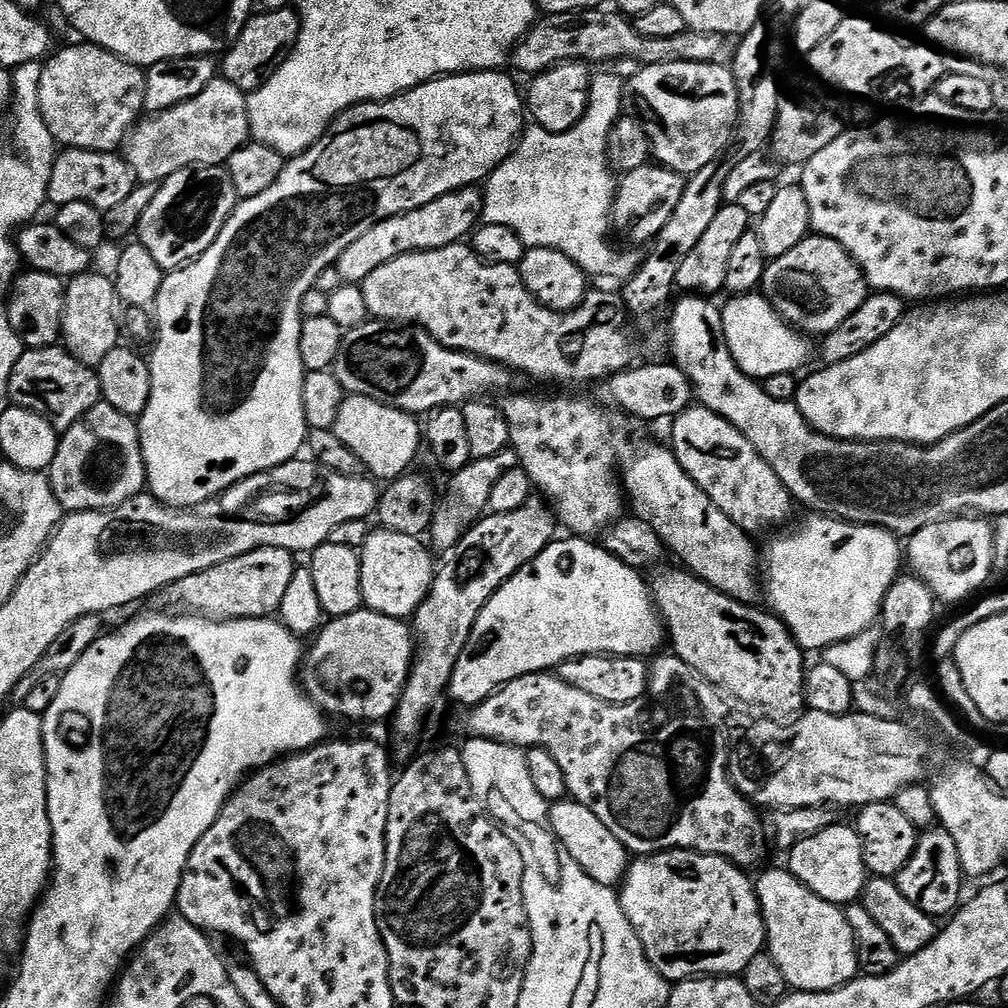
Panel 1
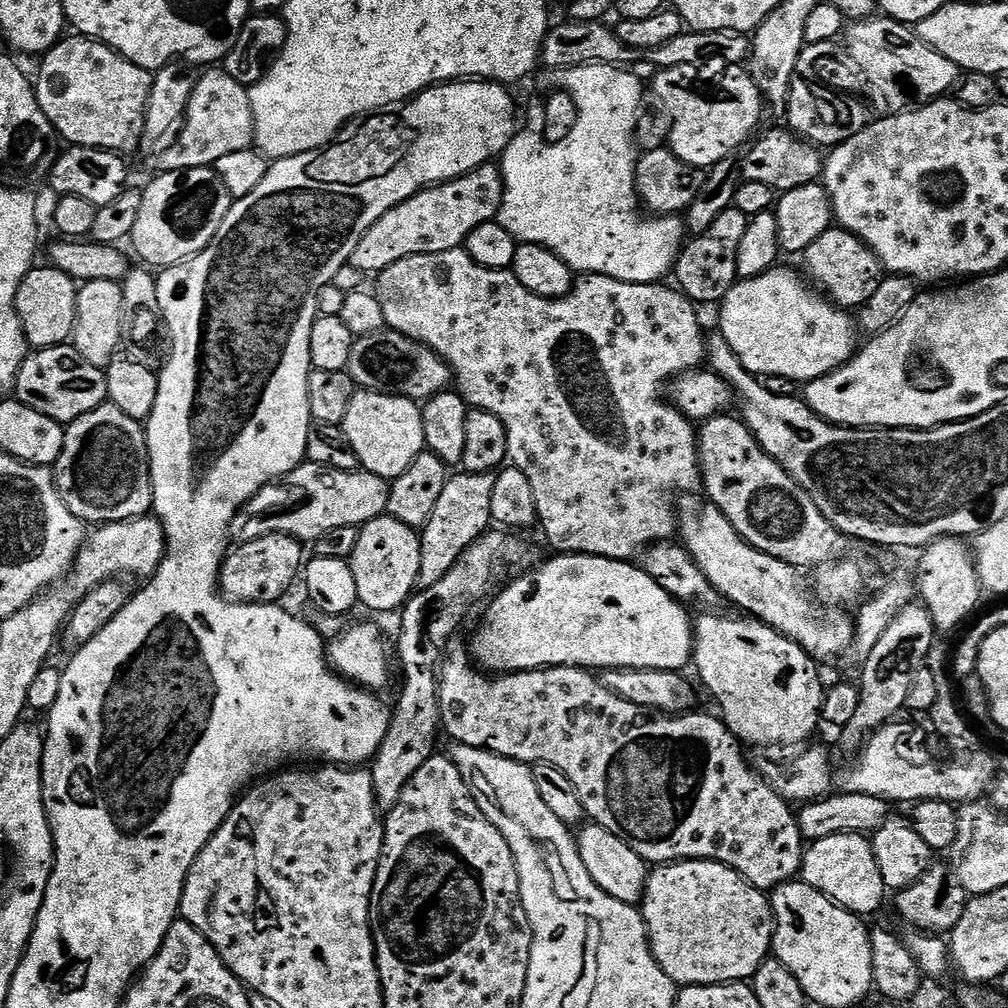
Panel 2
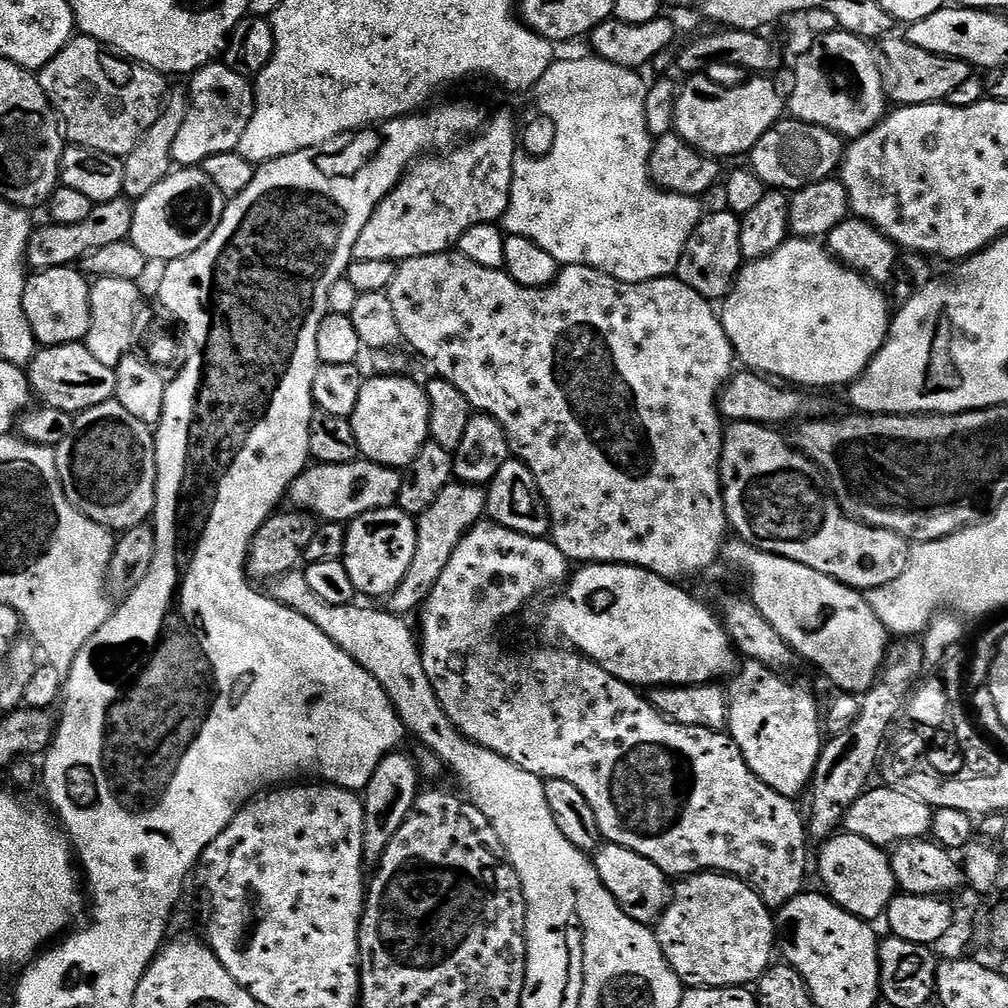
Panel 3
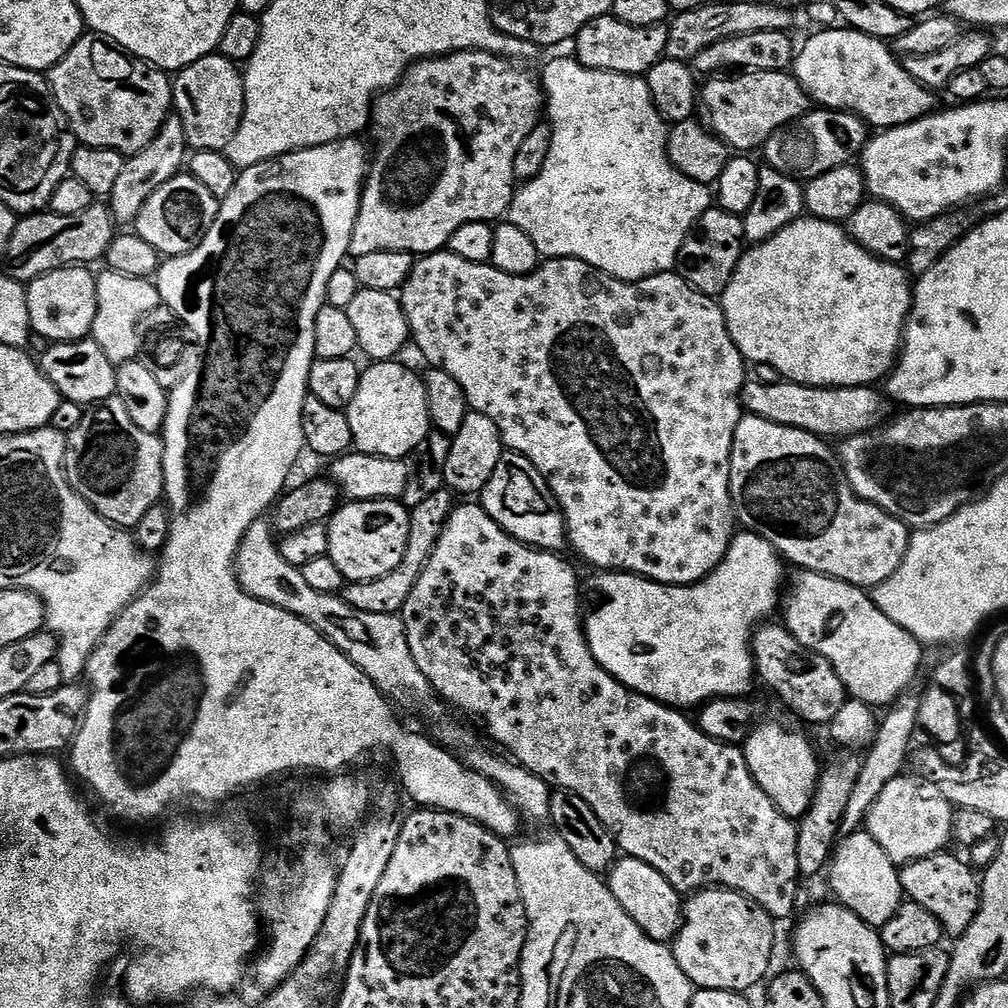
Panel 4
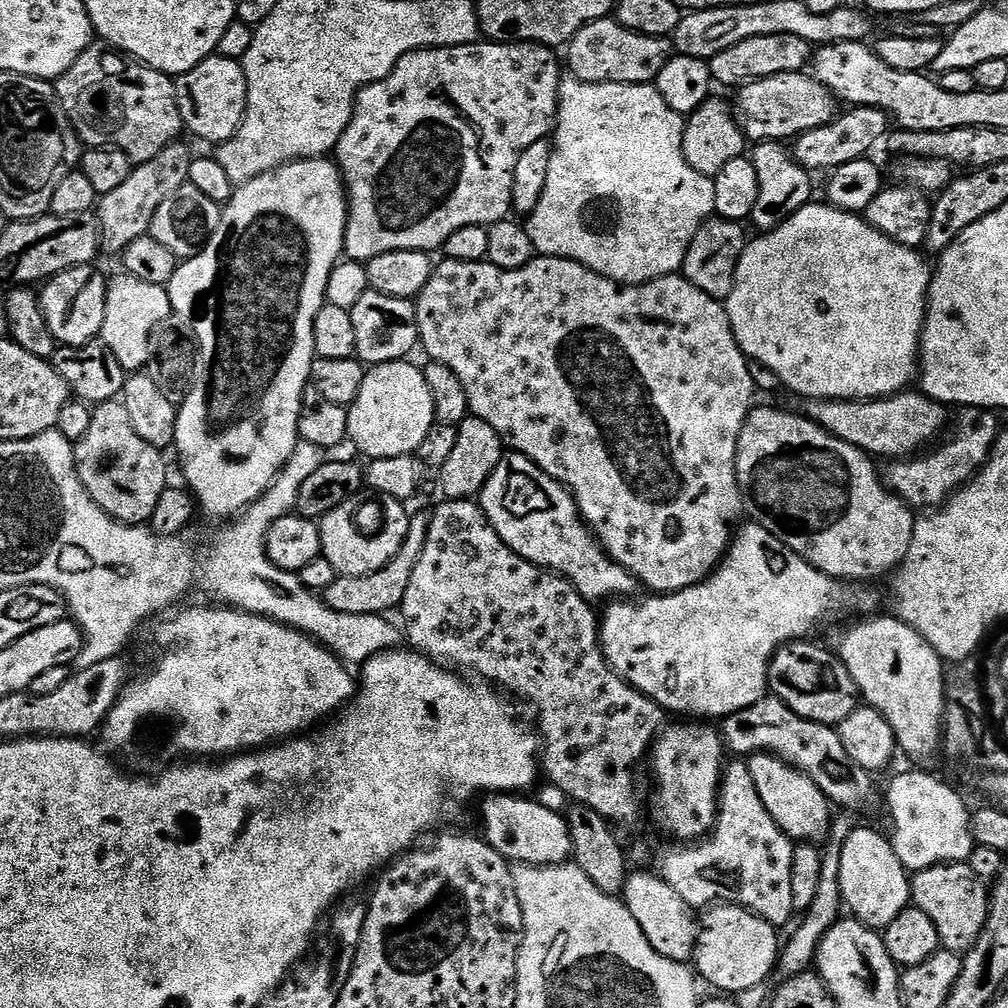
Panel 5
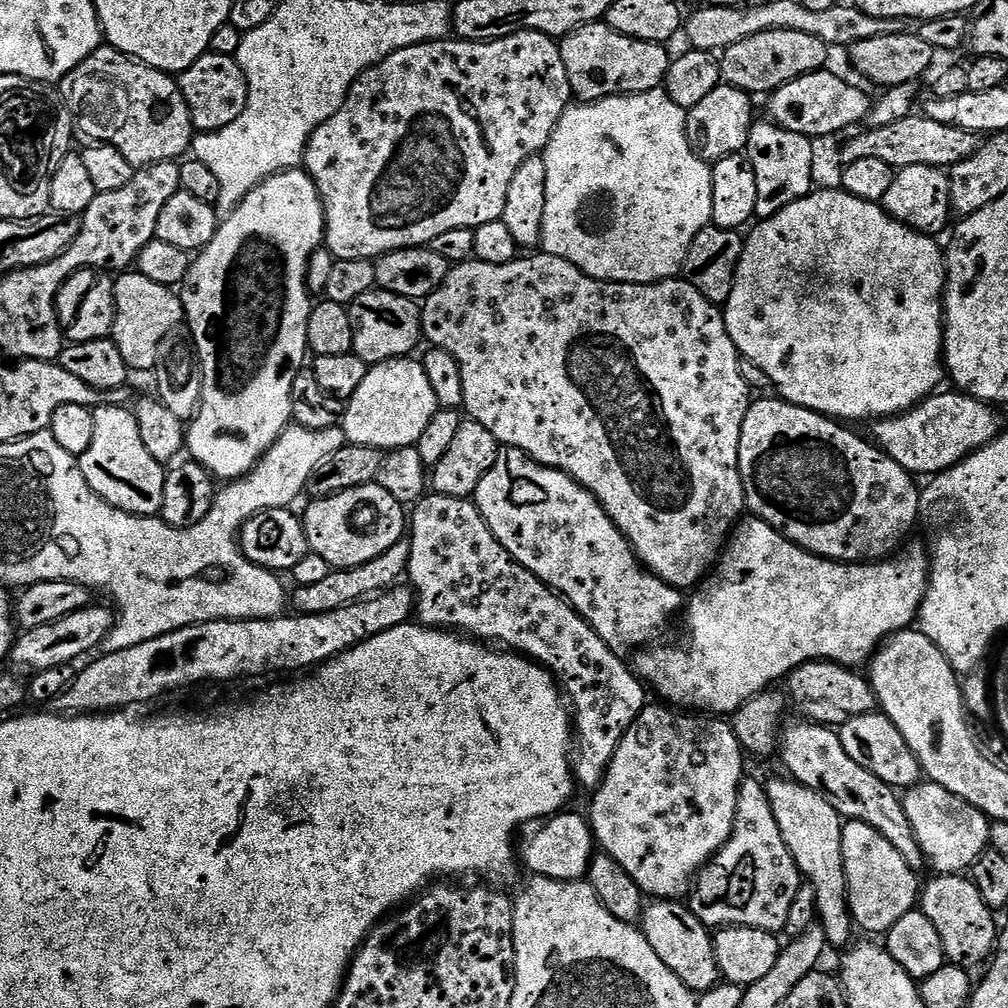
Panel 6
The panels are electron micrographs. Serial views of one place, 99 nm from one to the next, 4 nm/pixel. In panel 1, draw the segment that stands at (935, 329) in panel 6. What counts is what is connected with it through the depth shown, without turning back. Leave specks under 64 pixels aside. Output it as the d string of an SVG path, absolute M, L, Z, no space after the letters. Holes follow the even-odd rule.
M749 294L732 296L729 301L728 305L723 305L722 311L726 342L736 365L757 382L770 378L770 374L799 373L799 368L808 360L809 341L777 314L768 297Z

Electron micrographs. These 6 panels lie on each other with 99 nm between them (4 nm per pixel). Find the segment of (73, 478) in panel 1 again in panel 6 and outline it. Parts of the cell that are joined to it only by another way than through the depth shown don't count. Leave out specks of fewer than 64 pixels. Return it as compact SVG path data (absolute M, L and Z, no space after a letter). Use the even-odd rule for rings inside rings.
M105 404L97 407L92 416L94 438L89 449L78 457L90 490L118 510L126 510L135 516L157 515L162 506L166 468L154 458L154 454L150 454L150 450L146 450L135 411L118 404Z

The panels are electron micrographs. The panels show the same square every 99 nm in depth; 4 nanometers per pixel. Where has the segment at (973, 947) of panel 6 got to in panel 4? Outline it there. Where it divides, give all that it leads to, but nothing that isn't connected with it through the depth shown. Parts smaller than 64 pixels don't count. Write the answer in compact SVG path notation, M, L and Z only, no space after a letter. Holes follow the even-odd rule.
M945 850L930 858L911 860L899 869L900 891L911 903L922 906L938 918L949 937L959 938L970 926L980 905L981 877L967 859L959 860Z

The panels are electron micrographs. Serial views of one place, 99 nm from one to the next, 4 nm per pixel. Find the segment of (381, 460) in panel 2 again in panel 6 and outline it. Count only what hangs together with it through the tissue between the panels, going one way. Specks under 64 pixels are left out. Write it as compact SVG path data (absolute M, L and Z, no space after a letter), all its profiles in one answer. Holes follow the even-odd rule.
M419 359L384 360L369 367L366 378L362 378L362 386L347 400L342 421L344 438L349 444L381 450L410 448L422 438L437 411L430 378L426 378L426 370Z

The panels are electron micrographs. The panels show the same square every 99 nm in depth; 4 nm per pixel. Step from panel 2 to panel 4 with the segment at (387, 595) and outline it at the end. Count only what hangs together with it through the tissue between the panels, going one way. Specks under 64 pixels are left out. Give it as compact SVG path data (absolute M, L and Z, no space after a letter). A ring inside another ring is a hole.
M353 500L337 507L327 521L328 554L345 581L377 580L402 562L410 538L410 512L400 500Z

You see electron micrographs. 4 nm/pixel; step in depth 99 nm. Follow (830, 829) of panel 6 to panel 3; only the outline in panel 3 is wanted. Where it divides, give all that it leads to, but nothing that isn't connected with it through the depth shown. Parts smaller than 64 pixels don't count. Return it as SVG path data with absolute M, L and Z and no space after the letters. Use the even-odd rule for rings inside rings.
M748 660L738 672L739 668L731 677L733 680L726 684L726 731L738 750L742 750L746 766L750 766L766 786L783 796L799 797L799 792L811 785L820 750L826 741L822 731L822 708L816 705L810 689L787 680L777 669Z

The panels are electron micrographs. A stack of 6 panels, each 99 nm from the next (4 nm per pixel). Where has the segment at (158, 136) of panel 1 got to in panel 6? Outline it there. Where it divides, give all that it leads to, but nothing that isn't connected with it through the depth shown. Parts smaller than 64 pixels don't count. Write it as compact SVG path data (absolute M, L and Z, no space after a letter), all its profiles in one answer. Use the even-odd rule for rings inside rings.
M209 51L186 71L179 73L178 83L182 98L186 98L186 106L190 110L192 127L197 133L222 130L222 126L230 126L230 122L246 110L248 83L238 62L231 56Z

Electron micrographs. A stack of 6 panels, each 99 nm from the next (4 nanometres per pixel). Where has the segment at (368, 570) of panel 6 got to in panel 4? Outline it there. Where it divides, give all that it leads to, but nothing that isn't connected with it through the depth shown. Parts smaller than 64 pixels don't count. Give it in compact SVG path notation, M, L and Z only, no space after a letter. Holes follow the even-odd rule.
M441 490L430 494L430 498L418 502L410 512L410 538L406 546L406 554L402 562L390 574L377 580L367 580L357 584L349 583L343 589L342 599L354 610L366 610L366 614L390 614L395 616L403 613L406 598L410 598L410 590L414 590L414 582L418 582L418 574L426 566L438 538L442 534L442 526L448 521L448 515L454 507L453 493Z

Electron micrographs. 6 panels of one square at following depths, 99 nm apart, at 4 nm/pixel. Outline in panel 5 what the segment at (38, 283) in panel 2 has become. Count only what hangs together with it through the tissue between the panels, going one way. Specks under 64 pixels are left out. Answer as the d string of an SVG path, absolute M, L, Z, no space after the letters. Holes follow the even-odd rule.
M80 264L77 268L67 268L51 277L39 289L40 309L46 318L46 326L57 345L77 348L93 343L102 330L102 318L106 318L106 294L108 280L92 264Z

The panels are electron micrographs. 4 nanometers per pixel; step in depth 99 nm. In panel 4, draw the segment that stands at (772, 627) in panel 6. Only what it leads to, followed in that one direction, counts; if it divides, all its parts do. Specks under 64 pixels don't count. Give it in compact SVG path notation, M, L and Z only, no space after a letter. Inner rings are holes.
M747 530L737 531L733 536L726 554L722 558L720 565L705 576L696 584L681 586L678 584L655 584L653 580L647 580L644 576L634 576L630 572L613 572L611 570L600 570L589 580L585 579L582 584L582 627L584 637L588 640L590 650L594 658L603 668L618 682L622 682L626 687L640 692L644 696L649 696L659 704L667 704L677 710L699 709L708 703L709 700L730 700L733 698L744 698L752 688L752 680L757 679L756 663L752 661L752 637L757 627L769 619L772 611L779 609L782 604L782 593L786 588L786 576L784 580L785 561L766 538Z

